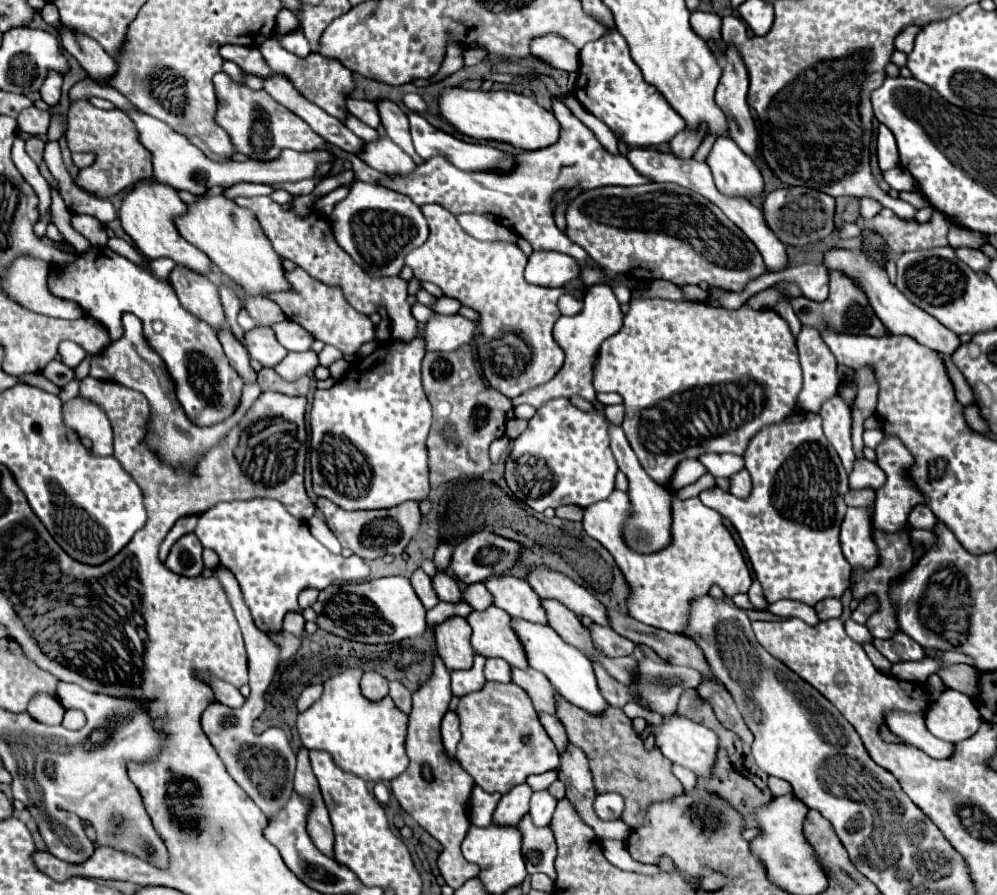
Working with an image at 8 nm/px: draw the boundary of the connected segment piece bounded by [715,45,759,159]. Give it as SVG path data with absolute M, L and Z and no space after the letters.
M727 47L727 53L723 57L723 77L721 83L717 87L715 93L715 101L717 105L723 109L723 113L727 115L729 121L729 135L731 139L741 147L741 151L745 155L749 155L751 159L757 159L759 148L759 130L749 105L747 105L747 89L749 89L749 75L747 69L743 67L743 61L739 59L739 53L735 53L735 47Z

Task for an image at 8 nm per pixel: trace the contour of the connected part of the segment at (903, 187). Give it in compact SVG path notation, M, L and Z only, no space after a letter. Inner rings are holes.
M895 167L889 171L883 171L883 179L891 185L891 189L895 191L915 191L915 181L911 179L911 175L907 175L907 171L903 171L903 167Z

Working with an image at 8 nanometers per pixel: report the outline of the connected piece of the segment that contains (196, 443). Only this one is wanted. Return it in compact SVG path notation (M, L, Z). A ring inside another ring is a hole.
M123 313L123 317L129 317L129 321L123 319L123 327L125 327L123 337L113 341L109 347L105 347L101 353L97 353L91 359L89 375L95 379L121 383L129 389L143 393L151 407L151 417L147 423L147 439L145 439L147 447L151 451L155 451L155 455L163 463L175 467L177 471L191 471L191 467L195 467L195 463L201 459L201 455L205 455L205 451L213 449L215 445L219 445L223 441L223 437L227 437L227 433L245 417L245 413L251 409L255 399L261 395L261 389L257 387L257 383L245 385L243 395L241 395L241 405L237 407L235 415L231 415L223 423L217 423L215 427L207 427L207 429L195 427L183 413L183 407L175 393L175 383L173 383L163 359L147 343L143 329L141 329L141 319L135 317L133 313ZM133 369L137 369L137 375L133 373Z

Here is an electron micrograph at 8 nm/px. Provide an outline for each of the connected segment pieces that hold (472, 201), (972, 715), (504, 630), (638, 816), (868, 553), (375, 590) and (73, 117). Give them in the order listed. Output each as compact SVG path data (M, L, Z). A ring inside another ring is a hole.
M553 99L553 113L561 125L559 141L545 149L519 153L519 167L515 167L515 171L507 175L507 179L495 179L493 175L467 175L455 165L447 163L447 159L435 157L425 161L423 167L417 167L415 175L409 175L409 179L395 179L393 175L385 175L381 185L409 195L417 205L437 203L453 215L479 213L499 223L509 221L509 229L527 239L533 251L559 251L573 257L579 265L589 265L593 269L603 271L603 267L593 261L583 247L575 245L555 227L553 213L549 207L551 195L563 185L567 189L579 185L585 191L603 185L643 185L649 179L643 179L643 175L639 175L623 155L609 155L595 139L595 135L567 109L563 101Z
M945 689L941 697L927 709L925 723L935 737L956 743L977 732L981 715L973 701L965 701L963 693Z
M493 605L485 611L473 611L467 623L473 629L471 645L479 655L501 657L511 667L529 669L525 647L511 627L511 617L503 609Z
M557 695L557 717L563 721L569 741L587 755L595 777L597 793L613 791L623 795L625 811L621 819L631 829L641 827L641 823L645 821L645 813L653 803L673 801L685 793L683 785L671 771L673 763L661 755L659 747L653 747L651 751L645 749L643 739L639 737L639 733L635 733L631 719L621 709L609 707L607 715L593 717L587 715L587 711L579 711L579 707L567 703L561 695ZM607 749L609 749L609 757L607 757Z
M849 507L841 525L841 547L853 567L873 569L879 561L879 549L872 539L871 515L867 507Z
M383 577L357 585L331 585L319 593L313 609L319 613L317 625L321 629L361 643L395 643L419 637L427 631L427 611L407 577Z
M79 99L71 103L67 111L67 121L69 125L65 139L69 149L95 155L95 163L79 171L77 177L79 187L93 193L95 197L109 199L117 195L121 189L133 185L135 181L151 177L151 151L147 151L141 145L135 123L131 123L131 117L127 113L123 113L121 109L103 111L93 107L87 99Z

